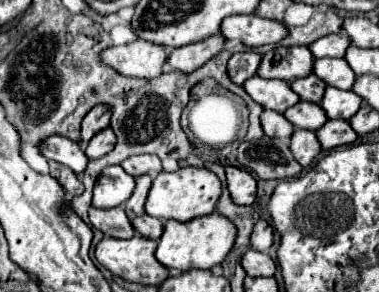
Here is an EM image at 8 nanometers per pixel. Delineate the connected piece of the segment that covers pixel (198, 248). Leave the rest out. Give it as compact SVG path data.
M222 213L202 215L198 219L190 219L186 223L178 223L174 219L164 223L164 233L158 239L156 259L174 271L188 271L188 269L214 269L224 261L236 241L236 229L230 219Z

